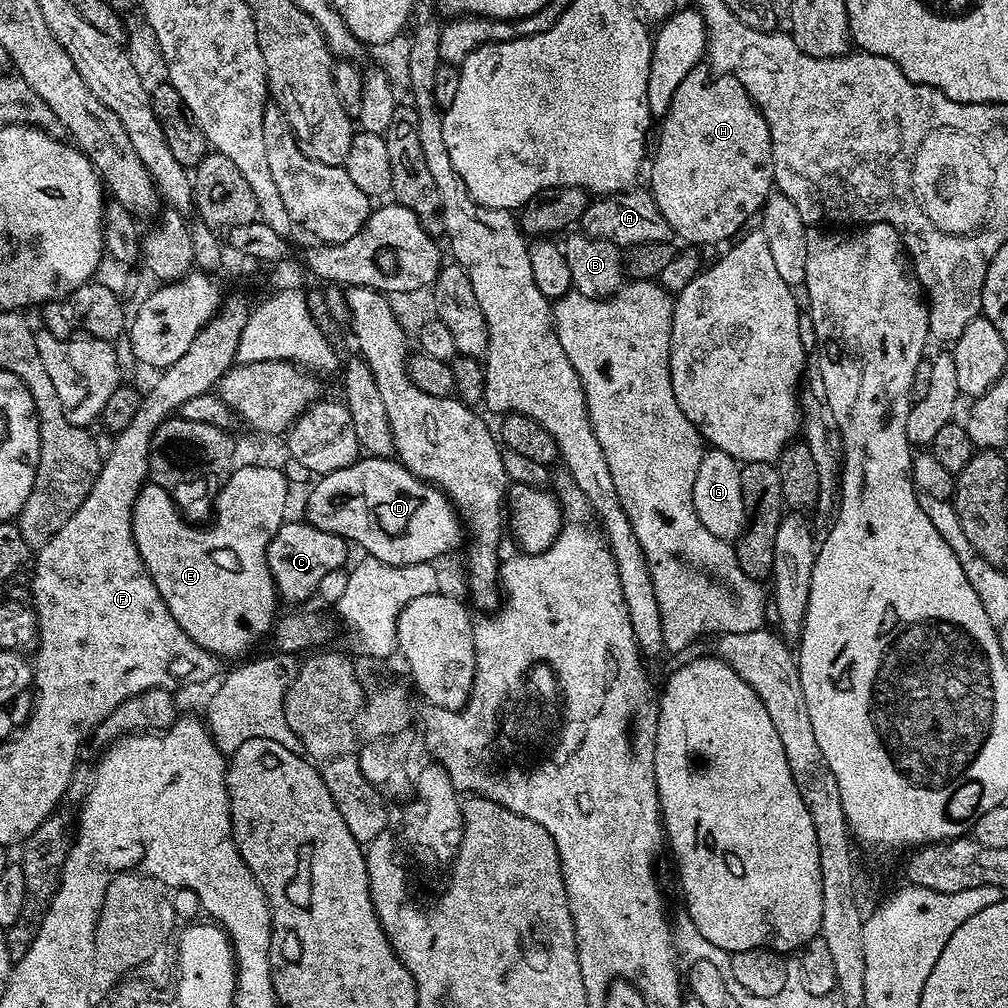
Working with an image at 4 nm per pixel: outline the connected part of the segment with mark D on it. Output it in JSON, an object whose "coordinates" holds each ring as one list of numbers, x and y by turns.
{"coordinates":[[365,455,363,458,356,459,352,465,344,469,334,470,332,473,321,475,319,479,311,485,312,493,308,496,308,516,307,523,318,526,318,530,326,530,330,534,338,534,342,539,348,541,349,545,356,546,361,544,367,555,378,558,378,562,386,562,390,566,410,566,411,564,426,564,429,562,439,561,439,556,444,556,456,543,462,540,462,524,456,515,456,510,449,502,447,496,440,489,435,488,432,484,425,484,409,468,404,467,399,459,389,458,387,456,370,456]]}

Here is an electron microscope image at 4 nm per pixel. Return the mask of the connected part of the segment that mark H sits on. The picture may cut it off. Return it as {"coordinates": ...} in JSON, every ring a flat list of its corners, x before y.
{"coordinates":[[707,63,689,68,686,78,677,80,671,92,672,101,660,128,656,157,650,160,653,201,672,228,673,237,681,236,685,245,703,246,731,241,745,227,743,224,759,213,768,195,774,191,770,126,742,82,733,76,713,75]]}

